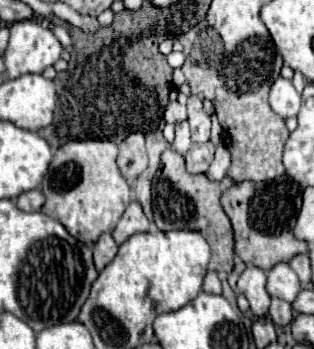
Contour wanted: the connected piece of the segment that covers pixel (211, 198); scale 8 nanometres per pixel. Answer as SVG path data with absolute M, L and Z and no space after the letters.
M171 148L161 154L161 166L153 180L153 214L159 230L197 230L209 242L211 256L233 256L233 228L219 198L219 182L211 182L203 174L189 174L183 156Z

